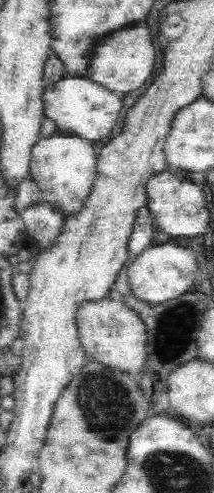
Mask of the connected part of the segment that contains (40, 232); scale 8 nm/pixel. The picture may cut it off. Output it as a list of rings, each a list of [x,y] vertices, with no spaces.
[[[47,202],[29,206],[21,212],[27,234],[40,252],[53,248],[63,228],[64,216]]]

